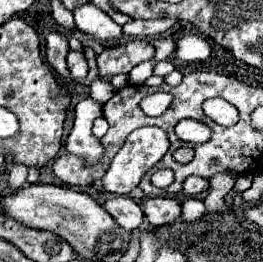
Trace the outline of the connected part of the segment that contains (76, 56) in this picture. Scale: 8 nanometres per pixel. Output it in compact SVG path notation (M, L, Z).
M69 51L67 65L69 65L69 71L71 71L73 79L85 79L87 73L89 73L87 59L85 59L85 55L81 51Z

